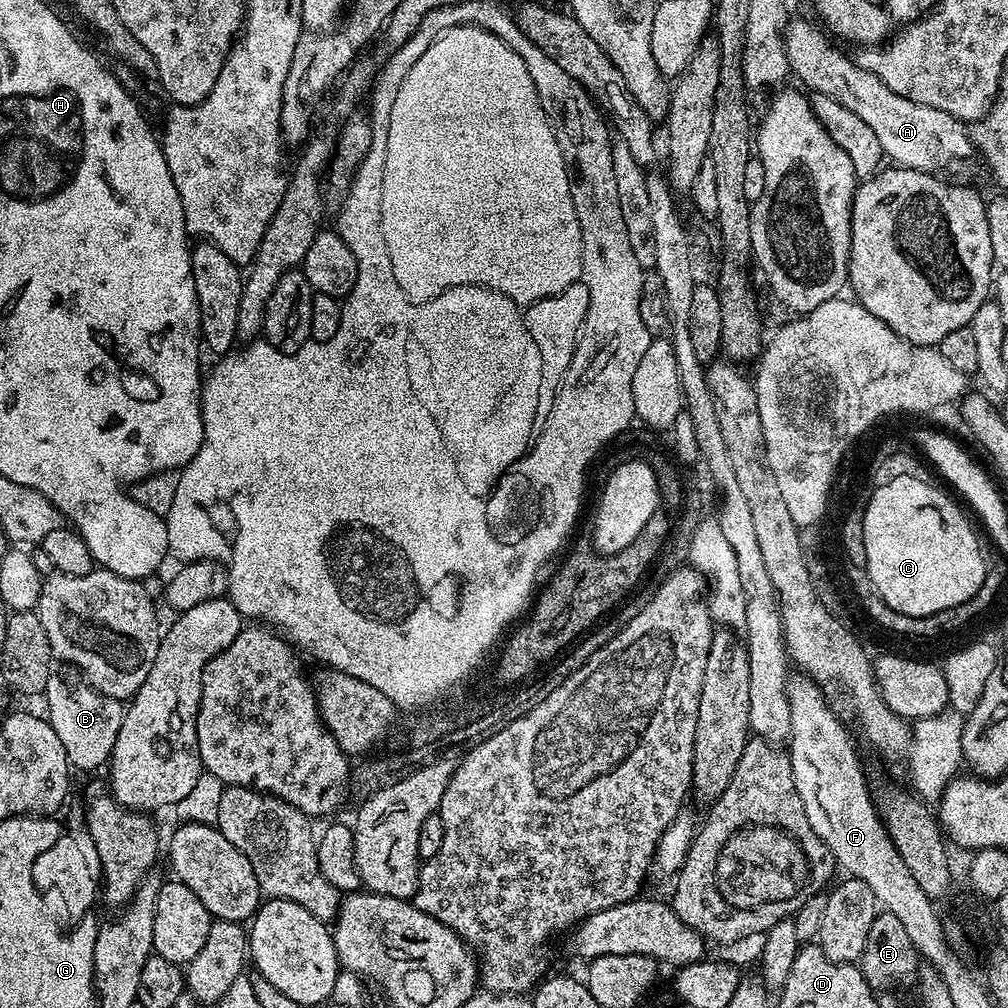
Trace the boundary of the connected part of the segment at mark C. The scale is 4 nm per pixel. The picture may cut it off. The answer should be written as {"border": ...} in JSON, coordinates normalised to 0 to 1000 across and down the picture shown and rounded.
{"border":[[[892,472],[887,474],[881,481],[875,482],[869,480],[866,483],[865,493],[862,494],[861,500],[856,501],[857,506],[857,533],[859,534],[859,562],[866,582],[869,583],[870,589],[878,595],[879,599],[885,603],[889,603],[891,609],[919,611],[925,610],[929,606],[938,605],[939,602],[950,601],[951,598],[958,597],[976,577],[978,566],[978,556],[972,549],[972,536],[968,533],[968,528],[964,523],[965,517],[952,516],[952,508],[948,508],[948,504],[944,504],[944,500],[940,500],[940,496],[937,496],[937,492],[933,492],[933,488],[925,488],[925,484],[917,484],[917,480],[909,480],[909,476]]]}

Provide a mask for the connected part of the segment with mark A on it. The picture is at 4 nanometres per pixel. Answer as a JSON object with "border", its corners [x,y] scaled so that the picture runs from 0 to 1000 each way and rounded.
{"border":[[[793,18],[783,20],[778,27],[778,45],[785,74],[791,75],[803,92],[819,93],[819,97],[827,97],[827,101],[832,101],[834,105],[839,105],[839,109],[851,113],[851,117],[855,117],[855,121],[859,121],[859,125],[867,129],[871,141],[875,141],[878,156],[889,162],[886,164],[906,171],[933,173],[936,172],[936,167],[942,166],[947,159],[956,159],[960,154],[965,154],[966,139],[961,128],[960,131],[956,128],[959,127],[957,120],[950,119],[947,115],[938,113],[927,105],[912,103],[903,97],[895,97],[895,93],[887,93],[887,89],[883,89],[883,85],[879,85],[875,77],[863,73],[858,67],[851,65],[844,55],[840,56],[835,49],[828,48],[812,29],[806,28],[804,21]]]}

